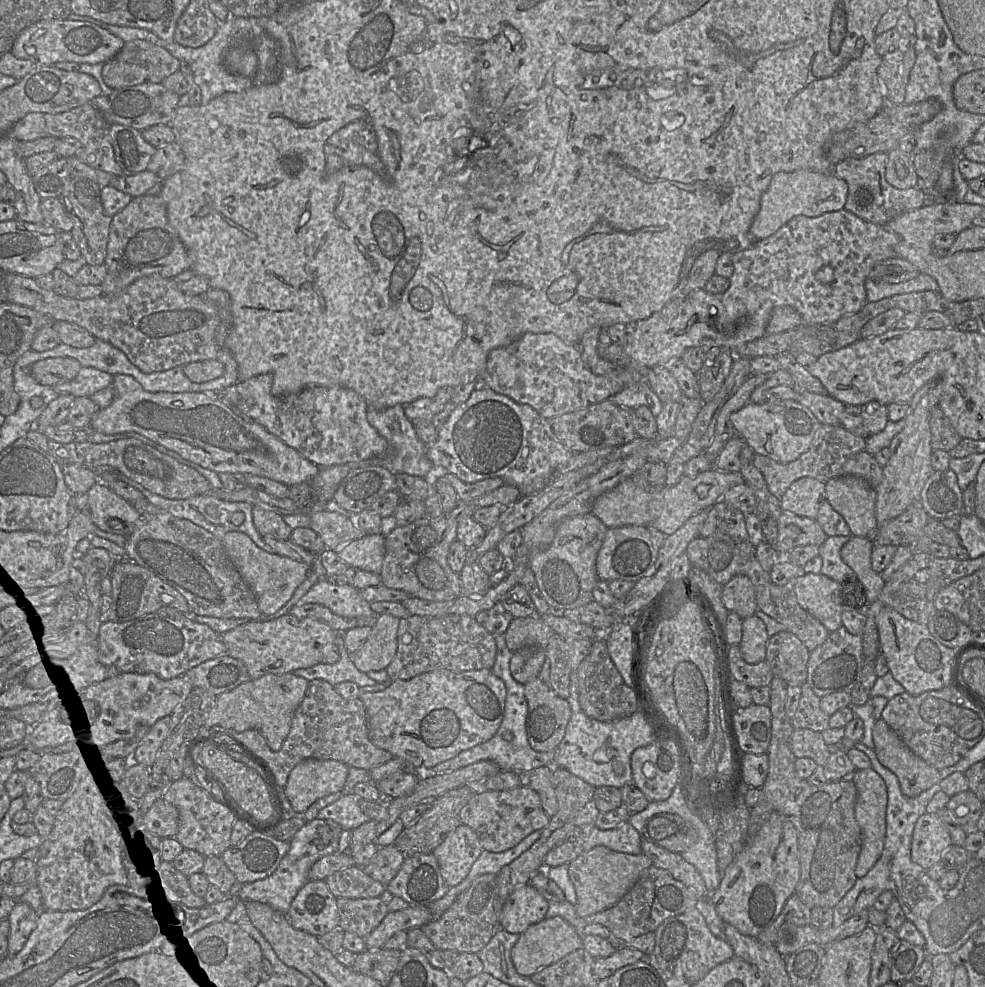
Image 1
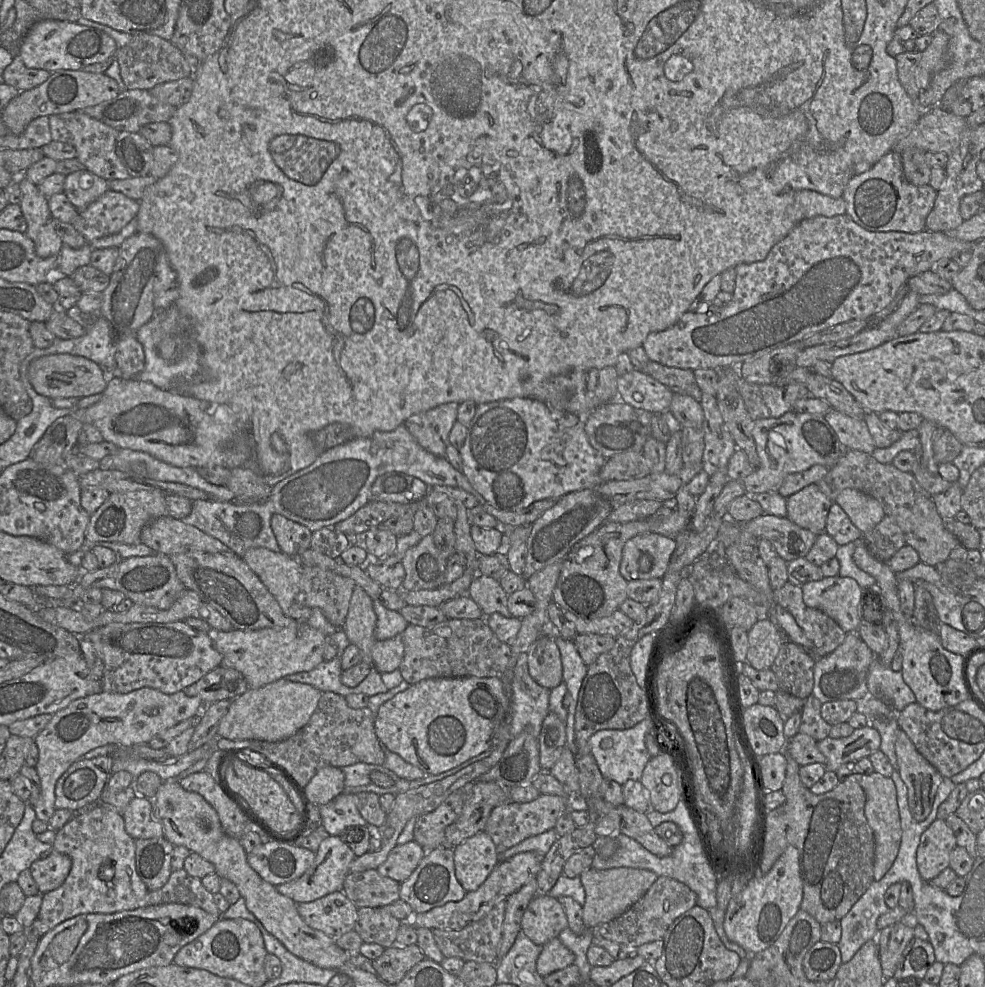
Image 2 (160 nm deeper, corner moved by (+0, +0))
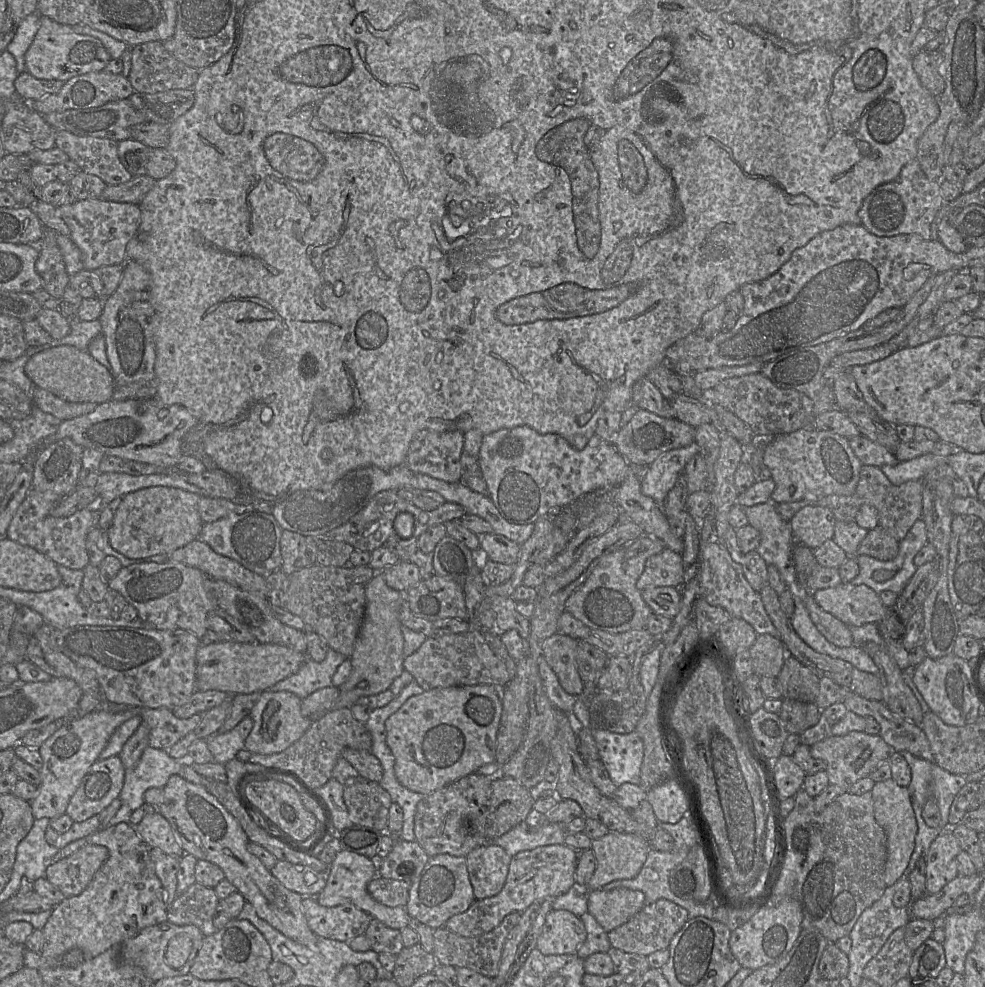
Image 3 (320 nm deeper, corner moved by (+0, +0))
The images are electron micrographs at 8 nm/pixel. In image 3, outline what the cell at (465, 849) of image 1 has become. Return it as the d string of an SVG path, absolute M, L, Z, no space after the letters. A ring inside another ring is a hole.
M489 841L466 855L469 879L476 899L498 894L506 881L510 855Z

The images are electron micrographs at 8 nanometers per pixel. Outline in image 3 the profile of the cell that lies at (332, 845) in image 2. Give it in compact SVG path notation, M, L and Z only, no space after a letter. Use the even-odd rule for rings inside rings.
M342 849L336 854L333 862L329 865L326 885L315 899L320 905L328 907L347 903L354 904L387 927L401 930L408 926L410 920L410 915L406 908L403 906L385 906L374 900L367 891L367 884L377 875L378 860Z

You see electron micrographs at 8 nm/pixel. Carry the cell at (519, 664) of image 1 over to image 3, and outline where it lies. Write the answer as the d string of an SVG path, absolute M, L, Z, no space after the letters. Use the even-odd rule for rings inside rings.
M559 631L543 644L543 657L556 673L562 688L569 694L581 696L585 691L577 664L578 640Z

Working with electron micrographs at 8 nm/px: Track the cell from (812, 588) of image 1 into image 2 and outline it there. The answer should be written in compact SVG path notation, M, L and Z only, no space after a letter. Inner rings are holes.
M823 577L801 586L803 602L831 617L845 633L855 633L862 618L860 600L864 590L847 577Z

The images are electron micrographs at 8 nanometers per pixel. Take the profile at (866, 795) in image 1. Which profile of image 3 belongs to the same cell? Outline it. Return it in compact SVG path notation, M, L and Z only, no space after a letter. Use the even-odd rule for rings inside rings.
M892 778L876 782L871 790L874 817L883 828L887 838L887 860L885 866L885 883L892 886L901 879L908 866L915 847L917 823L911 804L908 788L898 785Z

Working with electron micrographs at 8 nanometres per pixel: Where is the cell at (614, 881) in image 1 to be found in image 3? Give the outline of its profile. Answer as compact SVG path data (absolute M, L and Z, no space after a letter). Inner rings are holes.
M617 887L588 892L588 912L606 932L626 923L645 905L645 895L638 890Z

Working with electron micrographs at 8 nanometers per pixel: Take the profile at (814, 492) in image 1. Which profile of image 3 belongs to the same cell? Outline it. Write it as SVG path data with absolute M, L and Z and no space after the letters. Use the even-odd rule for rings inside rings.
M807 505L801 508L789 523L796 543L814 550L833 538L836 519L826 507Z

